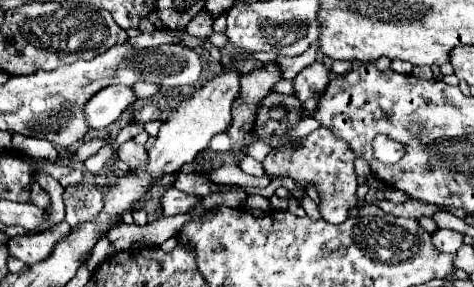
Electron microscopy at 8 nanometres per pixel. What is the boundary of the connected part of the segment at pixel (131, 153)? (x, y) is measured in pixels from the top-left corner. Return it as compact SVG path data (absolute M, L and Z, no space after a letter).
M127 141L117 149L117 157L129 167L139 167L143 165L143 161L147 161L147 149L143 145Z

